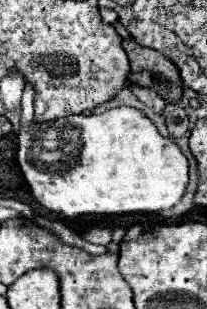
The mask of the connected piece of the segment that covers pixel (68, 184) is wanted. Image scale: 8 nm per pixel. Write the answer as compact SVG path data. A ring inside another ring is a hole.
M25 88L21 102L21 128L19 128L17 160L21 172L35 196L35 200L63 214L77 218L81 214L131 214L131 212L161 212L175 206L189 184L189 162L181 148L169 136L161 136L157 126L137 108L119 106L101 114L73 114L43 124L33 124L31 88ZM55 136L55 152L51 154L49 138Z

